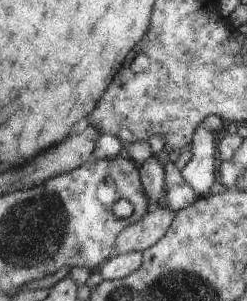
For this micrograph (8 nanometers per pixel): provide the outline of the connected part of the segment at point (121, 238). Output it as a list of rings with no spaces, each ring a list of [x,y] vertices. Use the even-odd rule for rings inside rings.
[[[163,205],[151,210],[126,225],[116,236],[112,243],[111,255],[124,254],[135,250],[143,251],[153,245],[169,227],[175,217],[176,211],[167,209]]]

